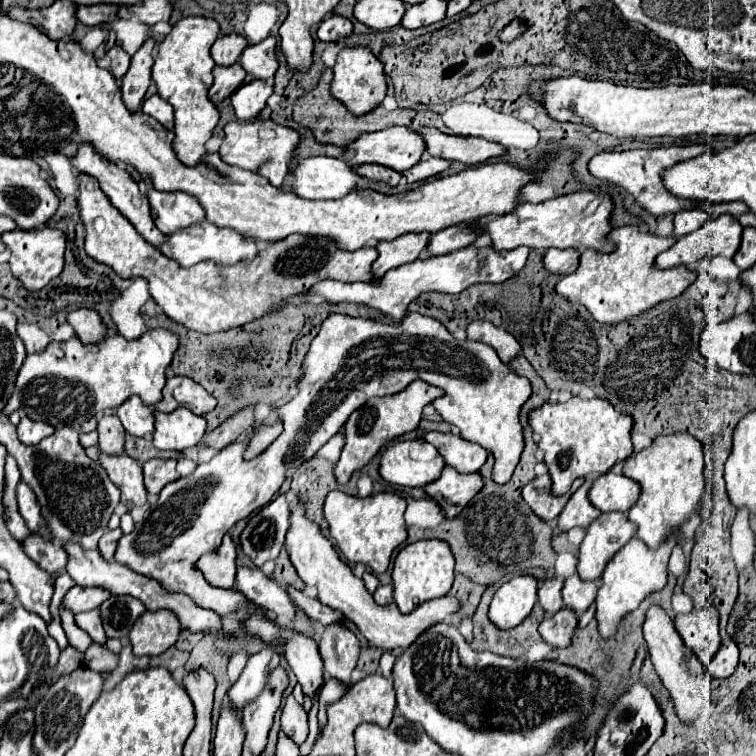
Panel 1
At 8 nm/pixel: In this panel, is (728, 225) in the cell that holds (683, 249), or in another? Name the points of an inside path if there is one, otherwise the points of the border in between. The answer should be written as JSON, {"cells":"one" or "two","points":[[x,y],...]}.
{"cells":"one","points":[[704,232]]}

